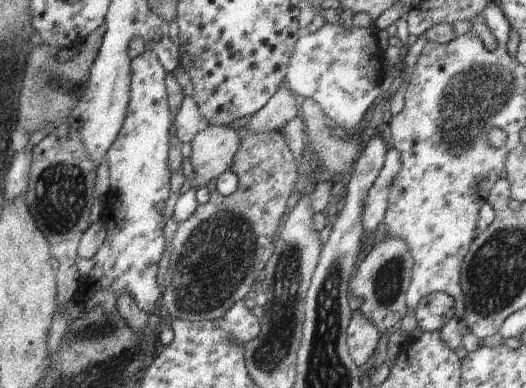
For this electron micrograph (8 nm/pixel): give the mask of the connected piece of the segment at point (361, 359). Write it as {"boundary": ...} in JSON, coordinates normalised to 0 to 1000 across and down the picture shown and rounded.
{"boundary":[[[686,794],[673,802],[671,827],[663,840],[663,905],[673,928],[690,951],[702,946],[705,923],[717,912],[726,856]]]}

